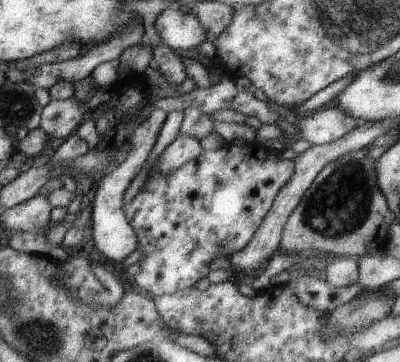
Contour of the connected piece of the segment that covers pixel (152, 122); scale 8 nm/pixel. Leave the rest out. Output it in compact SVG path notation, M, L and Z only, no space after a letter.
M155 108L150 111L149 118L139 128L135 128L135 132L132 135L132 147L127 156L125 156L125 160L118 163L113 172L107 173L106 176L103 176L99 180L99 186L93 200L92 211L94 243L99 253L103 254L105 258L117 263L125 262L126 258L132 252L135 252L137 246L139 246L135 230L131 228L131 224L129 224L129 220L125 216L125 210L123 210L125 190L127 190L127 187L143 166L145 166L145 162L149 158L149 152L153 150L153 145L159 136L159 132L168 114L169 112L165 112L161 108Z

